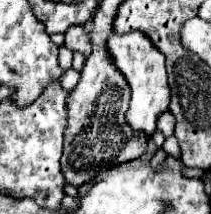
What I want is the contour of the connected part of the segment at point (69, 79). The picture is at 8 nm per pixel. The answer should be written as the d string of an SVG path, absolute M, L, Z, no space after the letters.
M71 67L71 69L65 69L65 71L63 71L63 75L61 75L59 81L61 81L61 85L63 85L65 89L71 91L71 89L75 89L75 85L79 83L79 79L81 79L81 73Z

